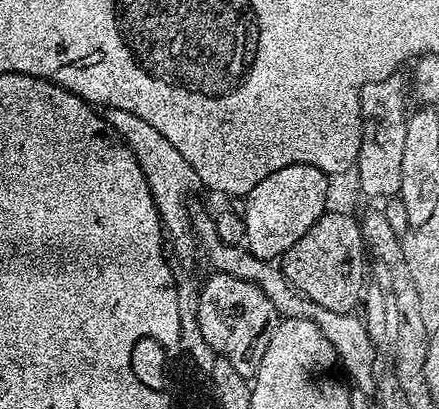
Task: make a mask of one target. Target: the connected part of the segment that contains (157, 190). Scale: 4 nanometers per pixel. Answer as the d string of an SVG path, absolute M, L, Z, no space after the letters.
M104 109L102 116L104 122L111 125L112 130L130 147L134 159L138 159L138 167L142 167L142 175L146 175L146 183L152 192L156 209L160 212L160 223L166 234L171 256L173 258L176 256L180 260L181 269L178 269L174 277L178 286L180 306L185 314L195 314L198 307L195 269L198 250L194 235L191 233L188 207L193 198L197 196L195 193L201 192L202 189L198 175L194 175L194 167L190 167L190 163L186 163L186 159L182 159L182 154L153 125L146 123L146 119L141 119L130 111L118 111L117 109Z

